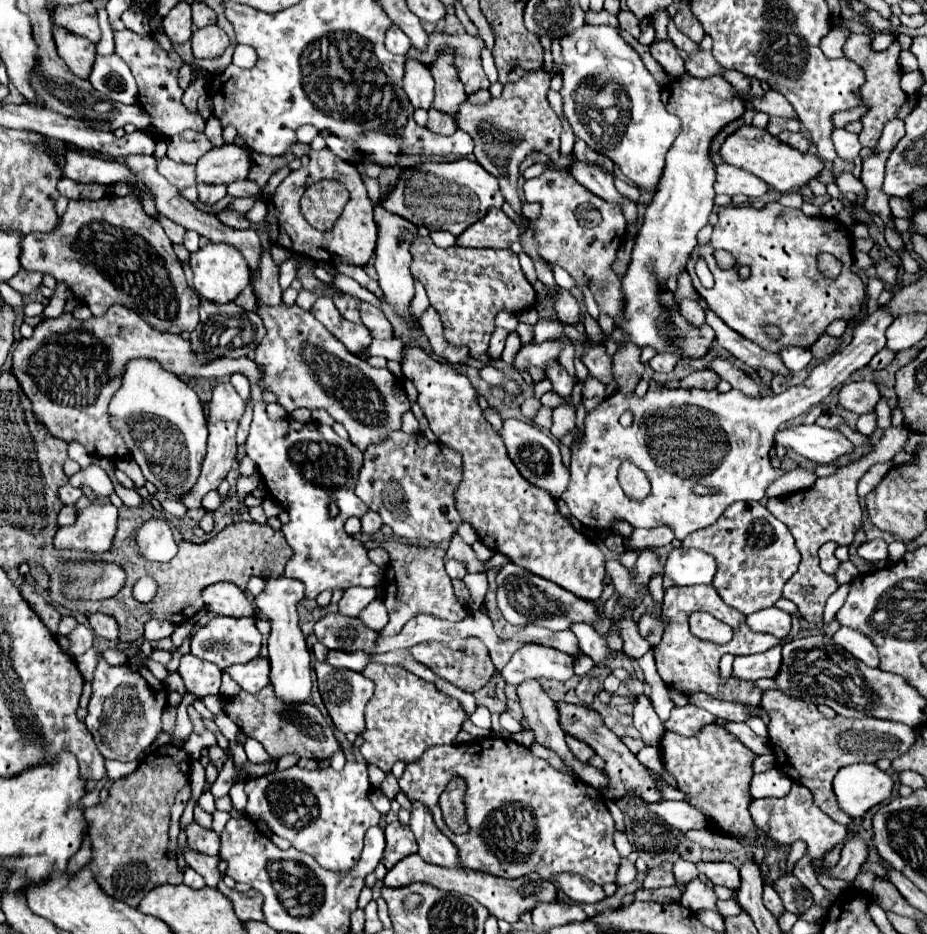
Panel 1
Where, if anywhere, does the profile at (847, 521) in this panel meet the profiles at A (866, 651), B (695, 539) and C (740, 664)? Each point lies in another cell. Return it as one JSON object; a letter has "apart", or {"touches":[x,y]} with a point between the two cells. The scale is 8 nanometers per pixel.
{"A":"apart","B":{"touches":[794,542]},"C":"apart"}

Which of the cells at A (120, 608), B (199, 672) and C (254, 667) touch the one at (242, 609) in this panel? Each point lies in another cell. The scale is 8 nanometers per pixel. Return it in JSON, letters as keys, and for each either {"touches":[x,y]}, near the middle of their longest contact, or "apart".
{"A":{"touches":[216,583]},"B":"apart","C":"apart"}

